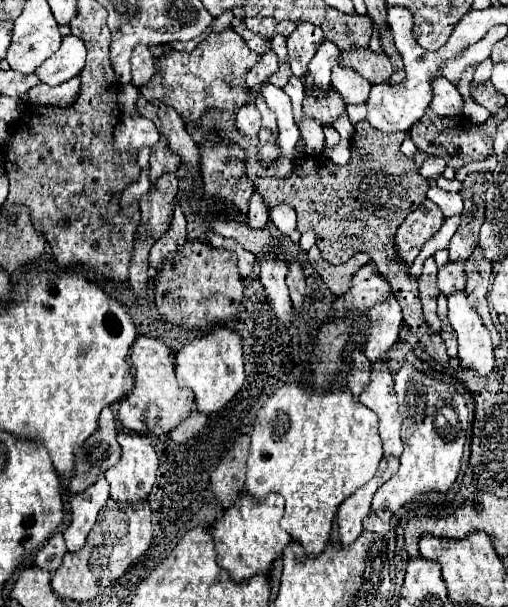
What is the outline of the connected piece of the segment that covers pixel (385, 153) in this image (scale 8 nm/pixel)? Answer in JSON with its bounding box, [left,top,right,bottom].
[255,120,451,364]

